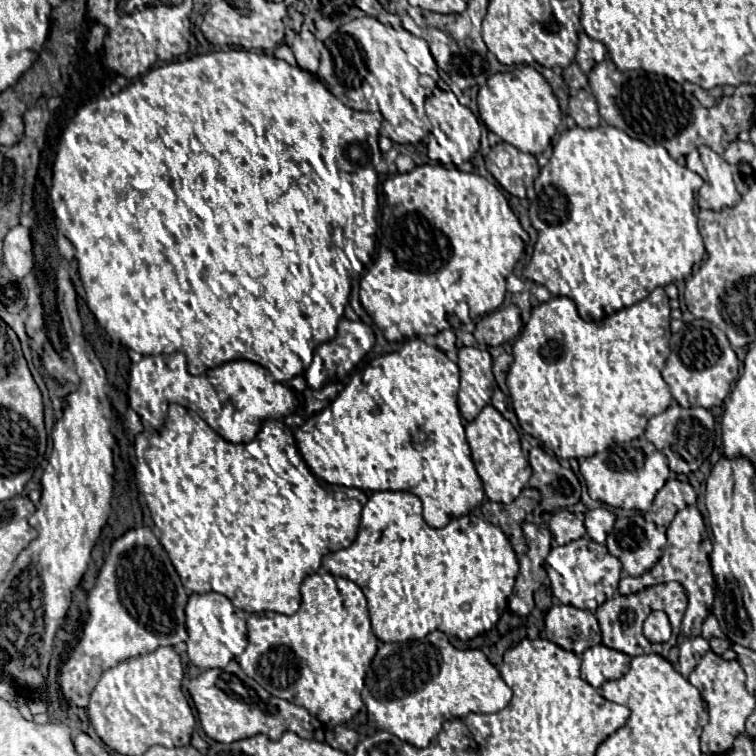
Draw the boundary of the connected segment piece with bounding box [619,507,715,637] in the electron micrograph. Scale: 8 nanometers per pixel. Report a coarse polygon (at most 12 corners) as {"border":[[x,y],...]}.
{"border":[[697,507],[667,527],[667,549],[621,595],[667,581],[683,585],[689,605],[683,637],[699,637],[711,613],[711,541]]}

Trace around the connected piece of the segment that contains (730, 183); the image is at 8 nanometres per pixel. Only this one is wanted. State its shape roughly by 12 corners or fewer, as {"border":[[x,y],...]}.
{"border":[[701,145],[687,167],[703,177],[699,207],[723,211],[743,197],[743,175]]}

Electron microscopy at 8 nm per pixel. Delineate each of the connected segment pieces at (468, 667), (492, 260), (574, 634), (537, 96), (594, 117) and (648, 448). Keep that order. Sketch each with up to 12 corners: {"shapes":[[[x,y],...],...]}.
{"shapes":[[[441,631],[379,643],[369,725],[427,747],[511,689]],[[481,175],[383,189],[359,297],[385,339],[499,309],[529,235]],[[563,603],[547,611],[545,637],[581,655],[601,643],[597,617]],[[533,67],[497,73],[481,121],[523,153],[551,147],[557,97]],[[589,89],[569,99],[569,115],[583,129],[599,127],[597,101]],[[649,441],[581,459],[591,499],[647,511],[669,477]]]}

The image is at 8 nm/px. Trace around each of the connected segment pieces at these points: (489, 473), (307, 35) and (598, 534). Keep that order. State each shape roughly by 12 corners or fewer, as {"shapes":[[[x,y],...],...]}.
{"shapes":[[[487,405],[467,423],[485,495],[515,501],[533,473],[519,433]],[[301,29],[291,51],[297,65],[317,73],[317,41],[309,29]],[[609,509],[585,513],[585,527],[591,539],[605,543],[615,525]]]}

